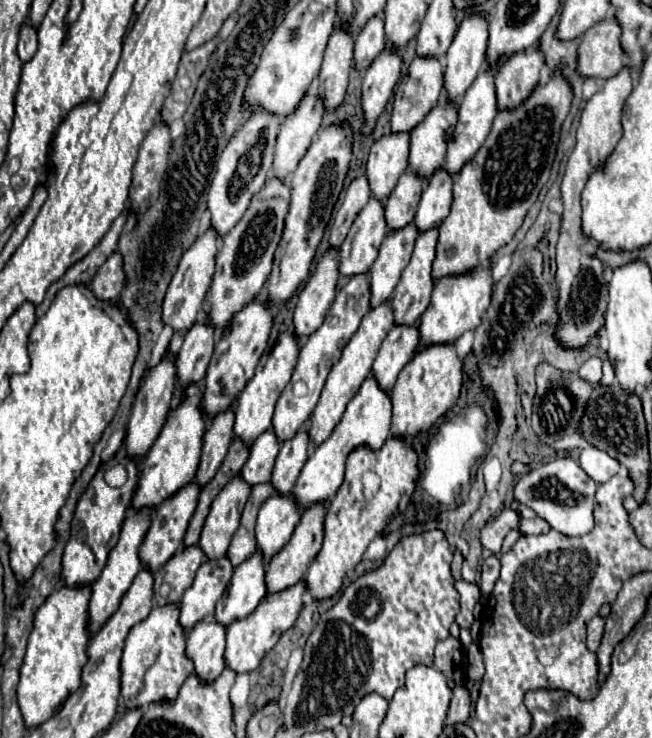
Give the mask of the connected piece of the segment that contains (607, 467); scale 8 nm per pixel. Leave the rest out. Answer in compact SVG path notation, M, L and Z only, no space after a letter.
M586 446L580 454L580 468L596 482L604 484L608 482L614 474L618 474L620 464L618 460L612 460L606 452L600 452L598 448Z

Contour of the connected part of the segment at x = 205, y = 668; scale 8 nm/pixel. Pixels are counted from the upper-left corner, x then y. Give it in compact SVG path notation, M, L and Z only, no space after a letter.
M202 620L188 632L186 652L194 662L194 672L204 682L212 682L226 668L224 648L226 626L216 620Z

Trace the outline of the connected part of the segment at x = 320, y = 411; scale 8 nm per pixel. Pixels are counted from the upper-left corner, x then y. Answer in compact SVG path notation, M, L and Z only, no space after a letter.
M390 300L376 306L376 308L370 308L370 312L362 318L360 328L356 330L356 334L350 338L350 342L342 350L342 358L338 360L338 364L332 368L332 372L324 384L324 392L320 394L318 406L312 412L308 432L310 432L310 438L314 444L322 444L332 434L332 428L340 422L340 416L344 414L348 400L352 400L352 396L358 392L364 378L370 374L372 364L376 360L376 354L378 354L378 348L392 326L394 326L394 316L392 316L392 302Z

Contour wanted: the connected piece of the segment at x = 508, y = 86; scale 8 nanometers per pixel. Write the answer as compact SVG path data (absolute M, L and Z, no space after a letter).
M538 46L512 54L496 74L498 108L520 104L520 100L524 100L524 96L528 96L528 92L538 84L542 66L544 54Z

